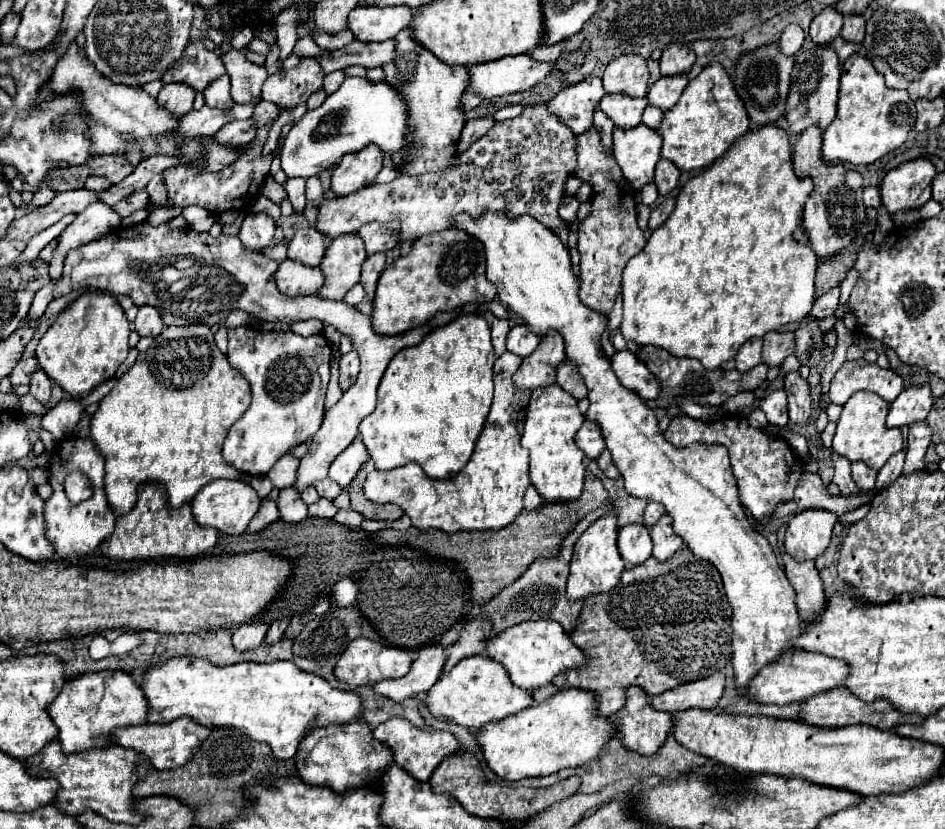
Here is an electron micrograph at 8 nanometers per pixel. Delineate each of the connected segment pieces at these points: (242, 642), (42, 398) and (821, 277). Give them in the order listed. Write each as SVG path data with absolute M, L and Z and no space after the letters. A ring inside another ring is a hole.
M264 623L242 625L242 627L232 635L232 645L234 645L234 649L238 649L238 651L256 649L258 645L262 645L266 631L268 631L268 625L264 625Z
M38 369L34 375L32 375L32 381L30 381L30 395L40 401L42 405L48 405L50 401L50 391L52 391L52 381L46 377L46 373L42 369Z
M850 249L850 253L842 253L842 257L830 257L830 261L820 261L816 271L816 297L822 293L838 287L846 273L856 263L856 249Z

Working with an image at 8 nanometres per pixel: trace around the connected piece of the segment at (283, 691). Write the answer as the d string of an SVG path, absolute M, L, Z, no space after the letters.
M176 657L154 665L154 669L144 675L140 687L150 705L150 723L168 723L186 715L210 729L238 729L254 741L268 743L276 759L294 757L302 737L316 727L346 725L364 719L362 697L358 693L334 689L326 679L298 669L292 661L216 667L206 659Z

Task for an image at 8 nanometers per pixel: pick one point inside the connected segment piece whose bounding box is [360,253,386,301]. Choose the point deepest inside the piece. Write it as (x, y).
(373, 266)

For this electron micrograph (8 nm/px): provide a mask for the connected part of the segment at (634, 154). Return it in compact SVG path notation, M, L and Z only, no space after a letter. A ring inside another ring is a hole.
M644 123L628 131L614 129L614 157L634 189L654 181L654 167L660 159L660 149L662 137Z

